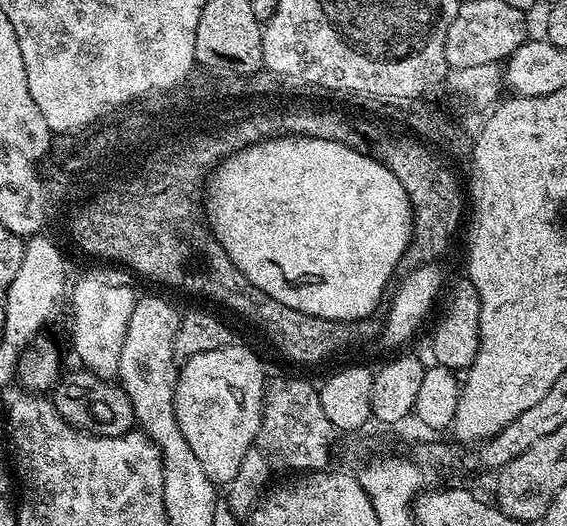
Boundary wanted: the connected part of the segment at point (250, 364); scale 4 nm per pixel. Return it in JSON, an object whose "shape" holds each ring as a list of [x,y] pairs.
{"shape":[[[231,344],[222,350],[200,352],[181,363],[174,393],[176,424],[211,482],[229,484],[240,472],[240,464],[260,432],[267,385],[261,360],[246,346]]]}

